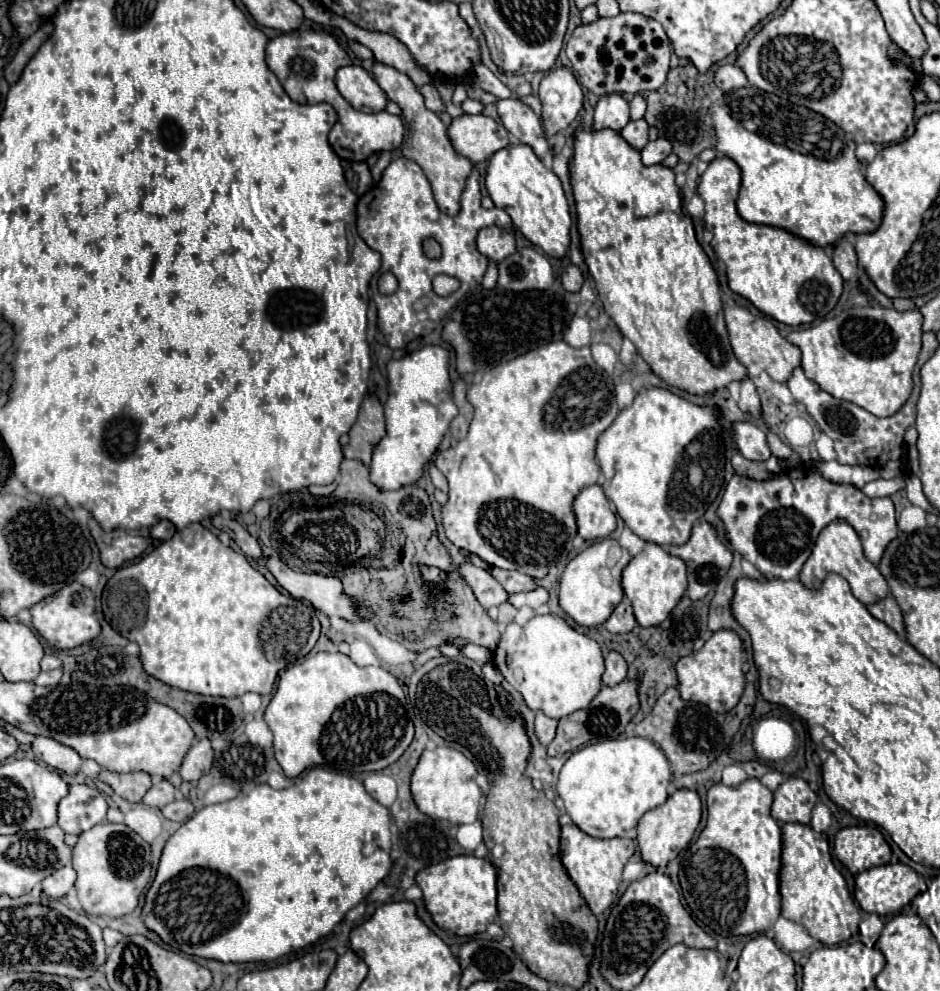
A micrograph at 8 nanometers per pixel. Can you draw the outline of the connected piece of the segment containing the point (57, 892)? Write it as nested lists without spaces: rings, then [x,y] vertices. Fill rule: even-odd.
[[[66,865],[66,867],[58,869],[56,873],[52,873],[50,877],[46,877],[42,881],[42,889],[48,897],[62,899],[68,895],[68,891],[74,889],[74,883],[76,883],[76,871],[72,865]]]

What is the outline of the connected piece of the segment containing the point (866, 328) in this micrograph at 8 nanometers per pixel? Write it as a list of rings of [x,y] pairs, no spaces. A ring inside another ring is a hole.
[[[878,305],[850,309],[816,327],[792,331],[786,339],[800,347],[802,369],[820,389],[876,417],[890,417],[902,409],[912,391],[912,369],[922,347],[922,315],[918,311],[902,313]],[[892,329],[898,329],[898,341]]]

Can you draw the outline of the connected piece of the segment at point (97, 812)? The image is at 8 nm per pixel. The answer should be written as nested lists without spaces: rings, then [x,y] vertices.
[[[70,785],[70,793],[58,805],[58,825],[64,833],[84,833],[106,819],[108,803],[96,787]]]

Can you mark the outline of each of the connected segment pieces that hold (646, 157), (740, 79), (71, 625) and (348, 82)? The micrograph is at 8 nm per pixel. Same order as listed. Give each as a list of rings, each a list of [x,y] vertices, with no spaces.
[[[658,137],[656,141],[650,141],[642,149],[642,163],[644,165],[656,165],[662,163],[672,153],[672,143],[666,137]]]
[[[722,65],[718,67],[716,75],[714,75],[714,83],[720,87],[720,89],[740,89],[740,87],[750,87],[746,77],[744,77],[744,71],[736,65]]]
[[[72,581],[64,589],[56,591],[54,595],[44,597],[44,601],[36,603],[32,613],[32,625],[34,629],[56,649],[74,649],[82,643],[88,643],[100,635],[100,623],[94,615],[96,611],[96,599],[90,589],[80,585],[78,581]]]
[[[360,65],[342,67],[336,73],[336,85],[342,97],[362,113],[378,113],[386,109],[388,103],[386,93]]]

